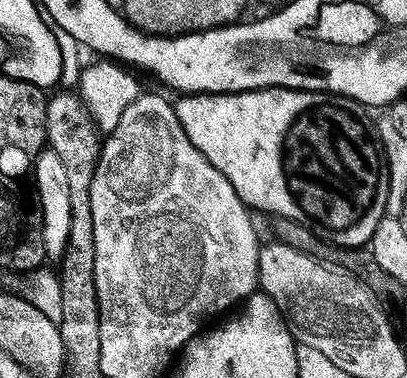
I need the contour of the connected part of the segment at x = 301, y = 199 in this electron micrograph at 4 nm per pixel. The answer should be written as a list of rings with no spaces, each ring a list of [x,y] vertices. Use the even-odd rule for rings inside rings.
[[[259,88],[256,92],[212,92],[210,94],[183,94],[174,101],[175,113],[181,122],[181,126],[185,130],[185,134],[189,138],[189,142],[193,142],[193,146],[197,146],[197,150],[201,150],[201,154],[207,161],[212,164],[217,170],[221,170],[221,174],[225,174],[225,178],[233,186],[233,190],[237,190],[237,194],[242,198],[243,203],[247,205],[248,209],[256,210],[260,208],[263,212],[271,212],[272,217],[284,216],[290,220],[296,220],[302,224],[307,224],[309,227],[318,230],[323,234],[331,234],[327,232],[343,232],[341,243],[344,248],[361,248],[370,245],[373,238],[373,230],[377,230],[377,222],[381,222],[381,218],[387,215],[387,199],[389,198],[389,170],[387,169],[387,157],[381,154],[381,145],[379,143],[379,134],[376,125],[371,124],[371,120],[367,117],[368,109],[360,104],[357,100],[352,100],[349,96],[340,96],[329,92],[309,92],[302,88]]]

